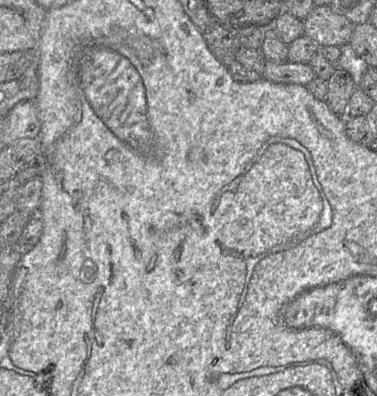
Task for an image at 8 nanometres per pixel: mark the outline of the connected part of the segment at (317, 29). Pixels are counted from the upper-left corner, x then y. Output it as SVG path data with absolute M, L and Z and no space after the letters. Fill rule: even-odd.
M314 6L303 19L303 35L319 47L341 47L349 43L354 25L331 6Z

